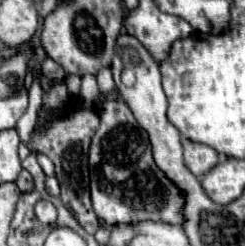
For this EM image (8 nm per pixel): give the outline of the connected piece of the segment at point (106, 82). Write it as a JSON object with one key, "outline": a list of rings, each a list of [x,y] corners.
{"outline":[[[101,69],[99,75],[97,75],[97,83],[99,83],[99,91],[101,95],[107,95],[115,89],[115,83],[113,83],[113,77],[111,77],[111,69]]]}

